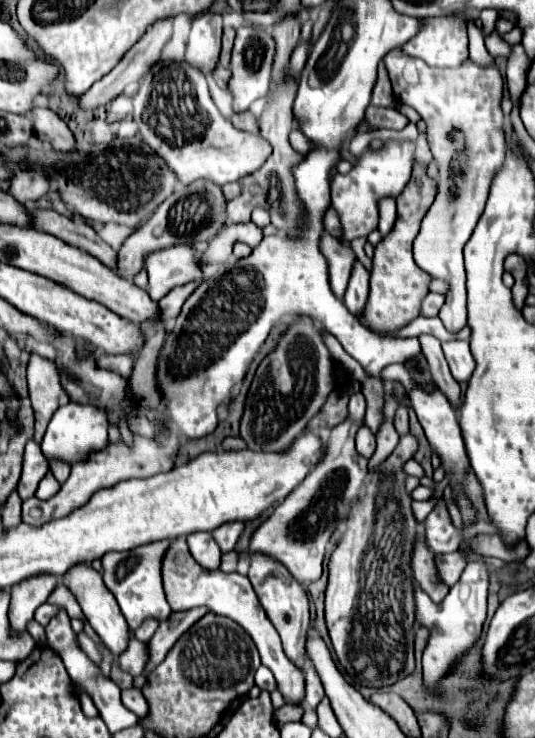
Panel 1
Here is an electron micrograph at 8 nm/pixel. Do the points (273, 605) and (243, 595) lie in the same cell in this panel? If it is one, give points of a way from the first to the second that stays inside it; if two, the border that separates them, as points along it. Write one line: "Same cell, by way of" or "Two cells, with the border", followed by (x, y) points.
Two cells, with the border (248, 576), (268, 619), (270, 619), (276, 631), (280, 634), (281, 644), (286, 657), (300, 671), (304, 672)

